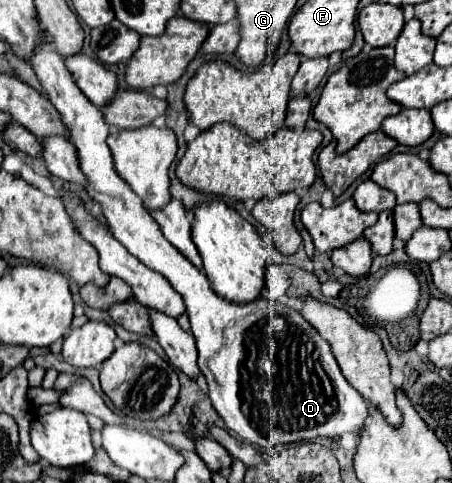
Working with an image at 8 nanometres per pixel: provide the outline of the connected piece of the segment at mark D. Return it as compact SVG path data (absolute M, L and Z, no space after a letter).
M46 33L34 53L32 69L70 129L70 141L76 145L80 167L88 177L88 195L102 203L114 237L144 265L162 273L182 295L192 325L190 331L196 337L198 367L210 385L210 401L226 427L260 449L314 437L338 437L344 431L358 433L368 417L368 407L340 373L330 345L288 305L270 305L264 297L250 303L234 303L216 295L206 275L162 237L160 225L144 209L140 197L116 177L106 145L108 125L104 123L104 113L72 81L64 57L54 49Z

